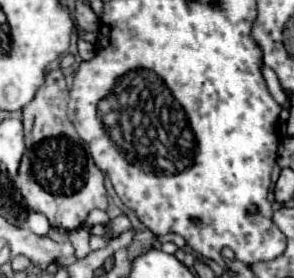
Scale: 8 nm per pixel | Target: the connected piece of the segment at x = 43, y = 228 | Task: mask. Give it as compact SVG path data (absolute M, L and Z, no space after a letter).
M30 212L30 214L28 214L26 225L34 234L40 234L40 236L48 234L51 229L48 219L43 214L36 212Z

